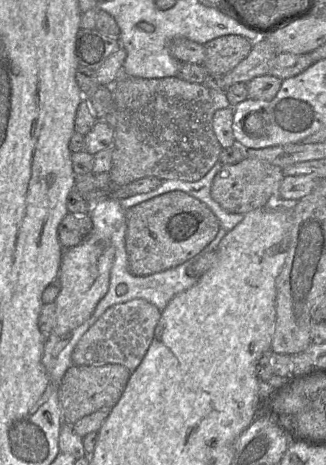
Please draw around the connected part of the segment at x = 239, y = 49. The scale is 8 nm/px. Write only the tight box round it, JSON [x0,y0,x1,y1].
[203,35,251,75]

